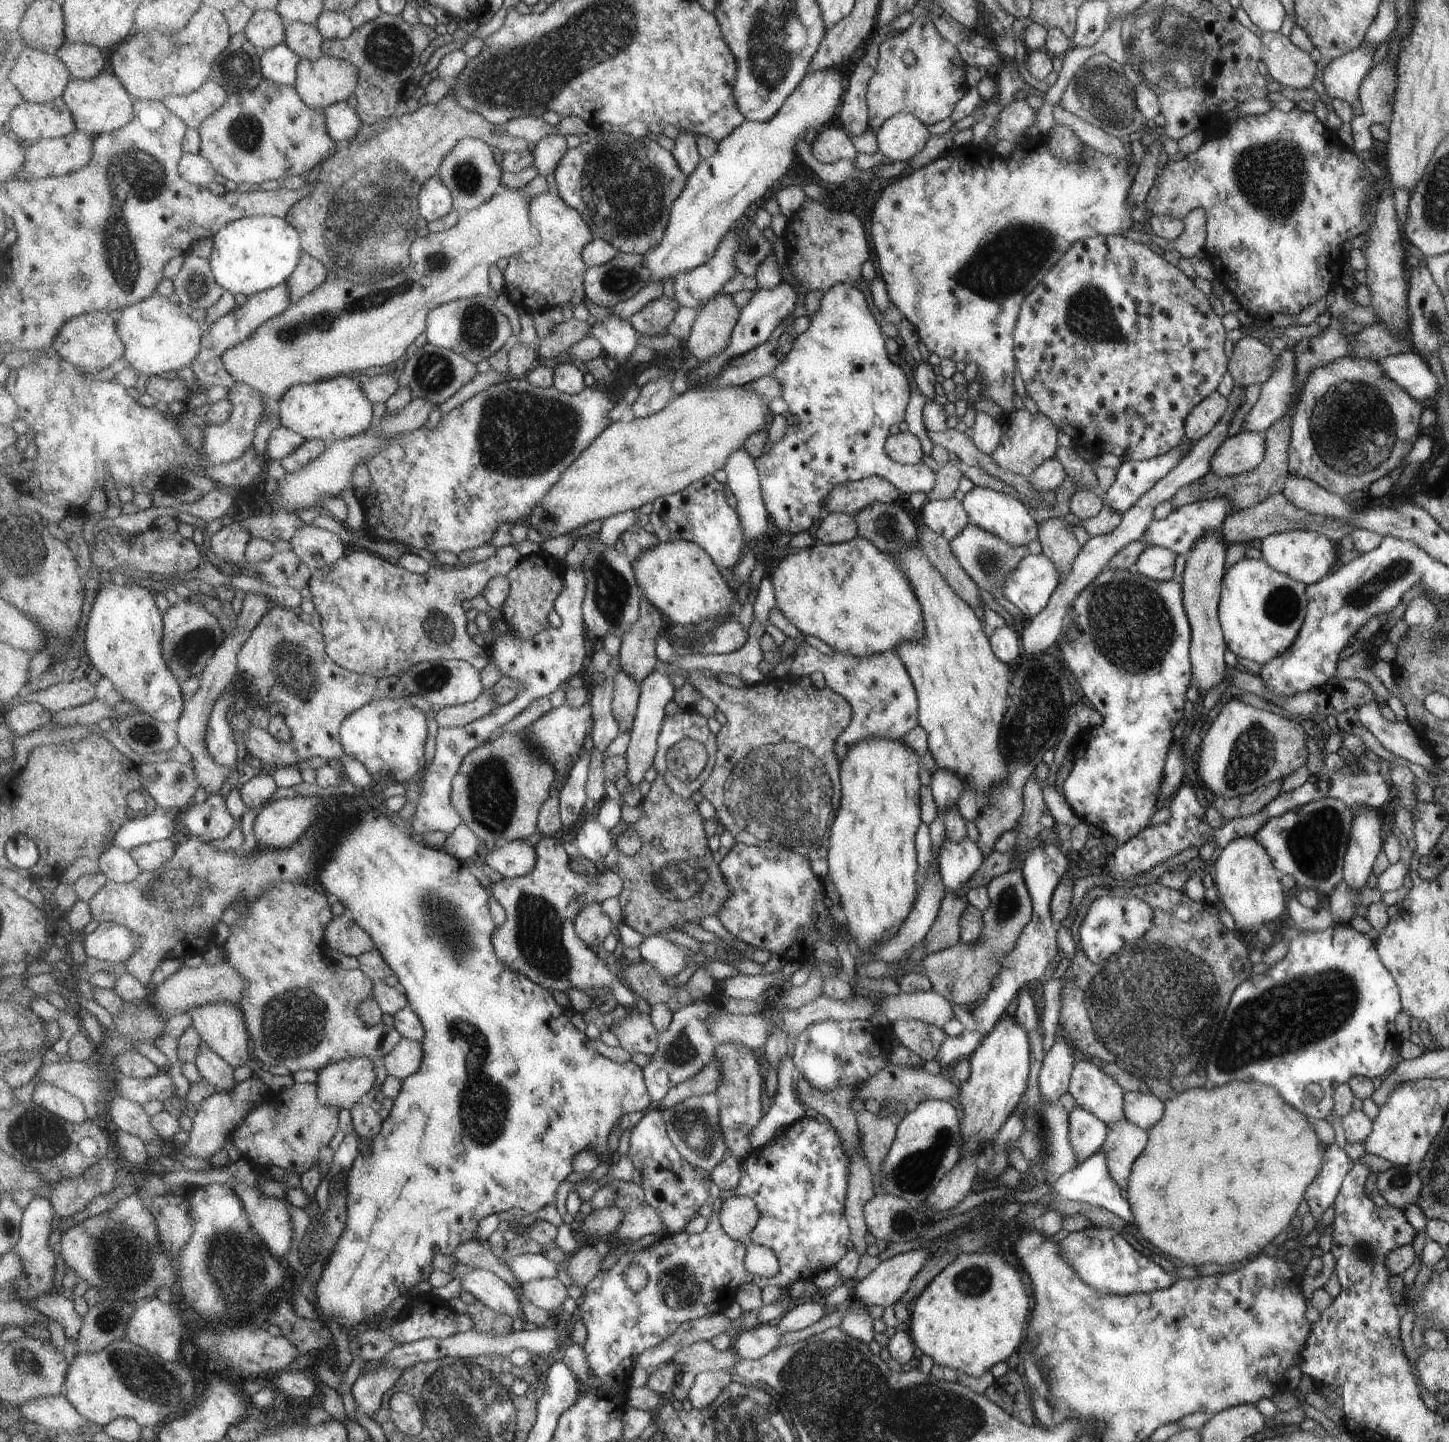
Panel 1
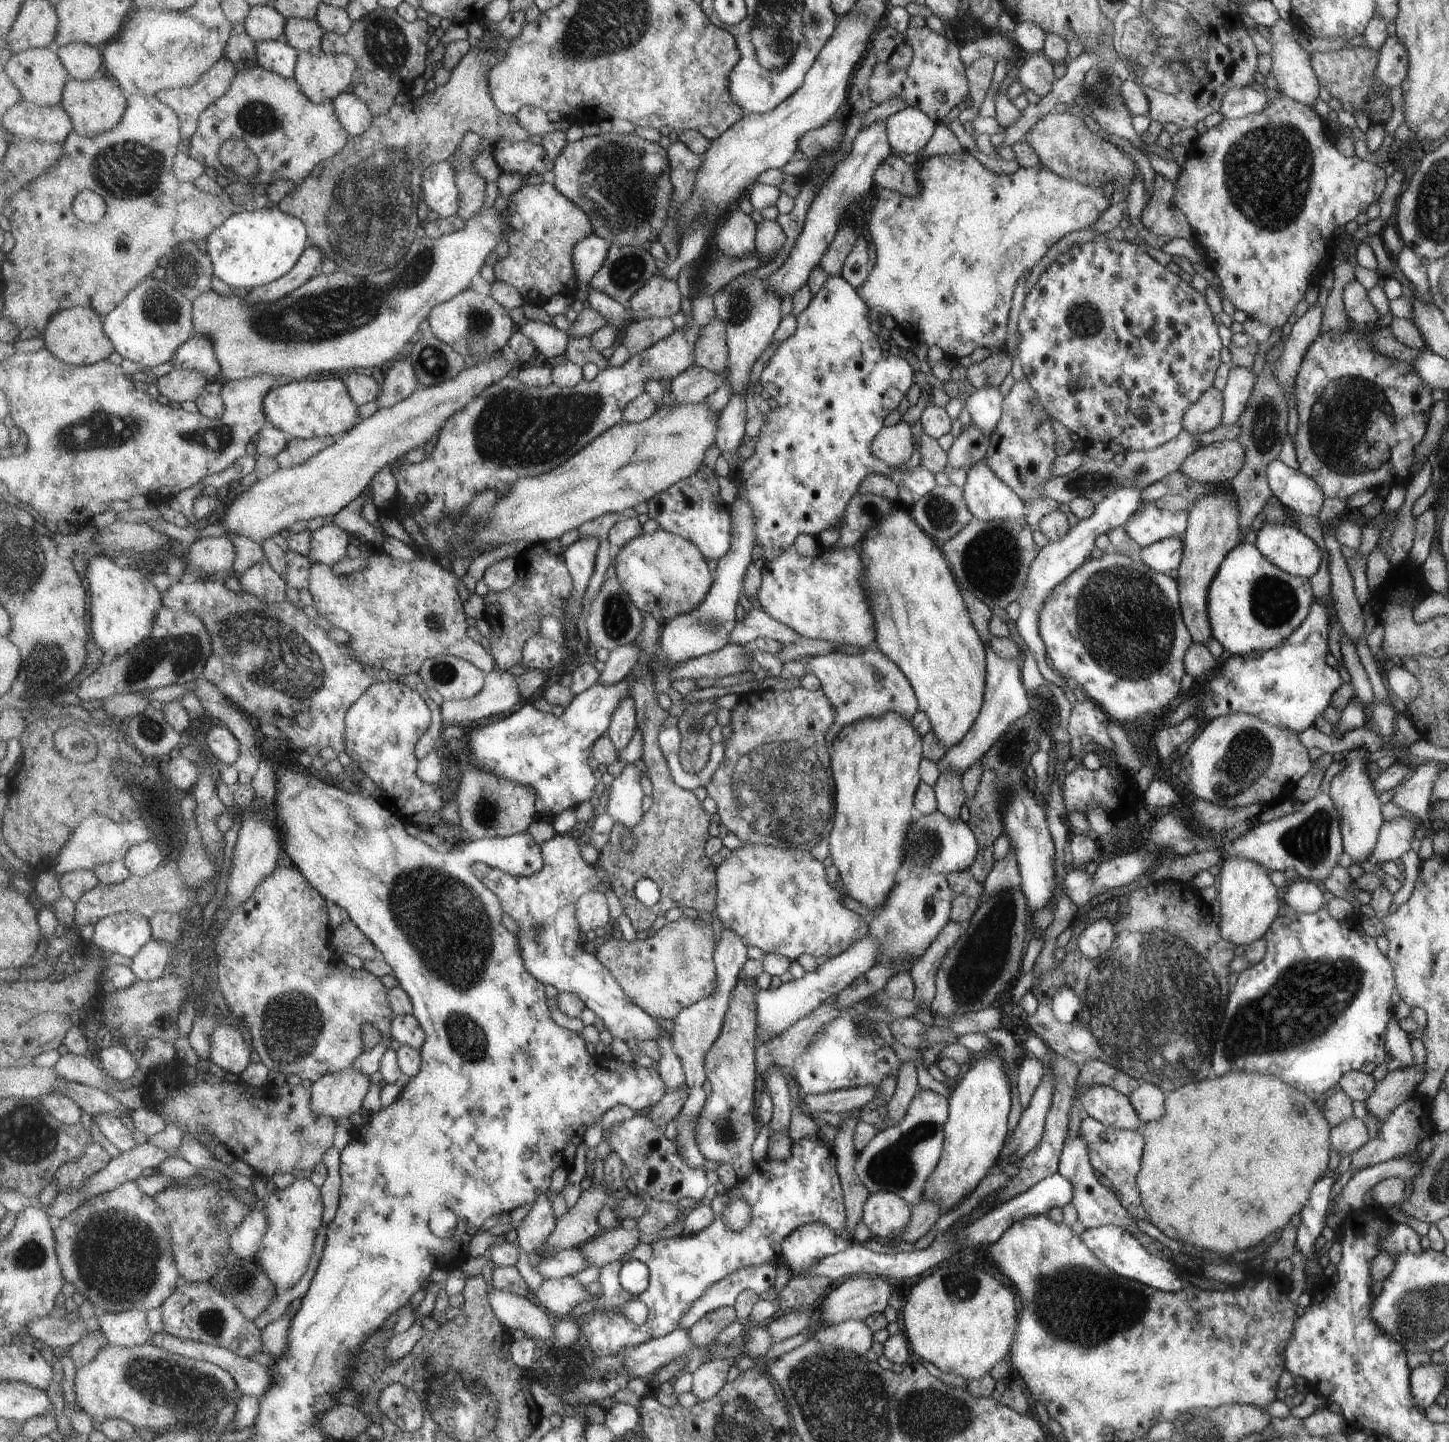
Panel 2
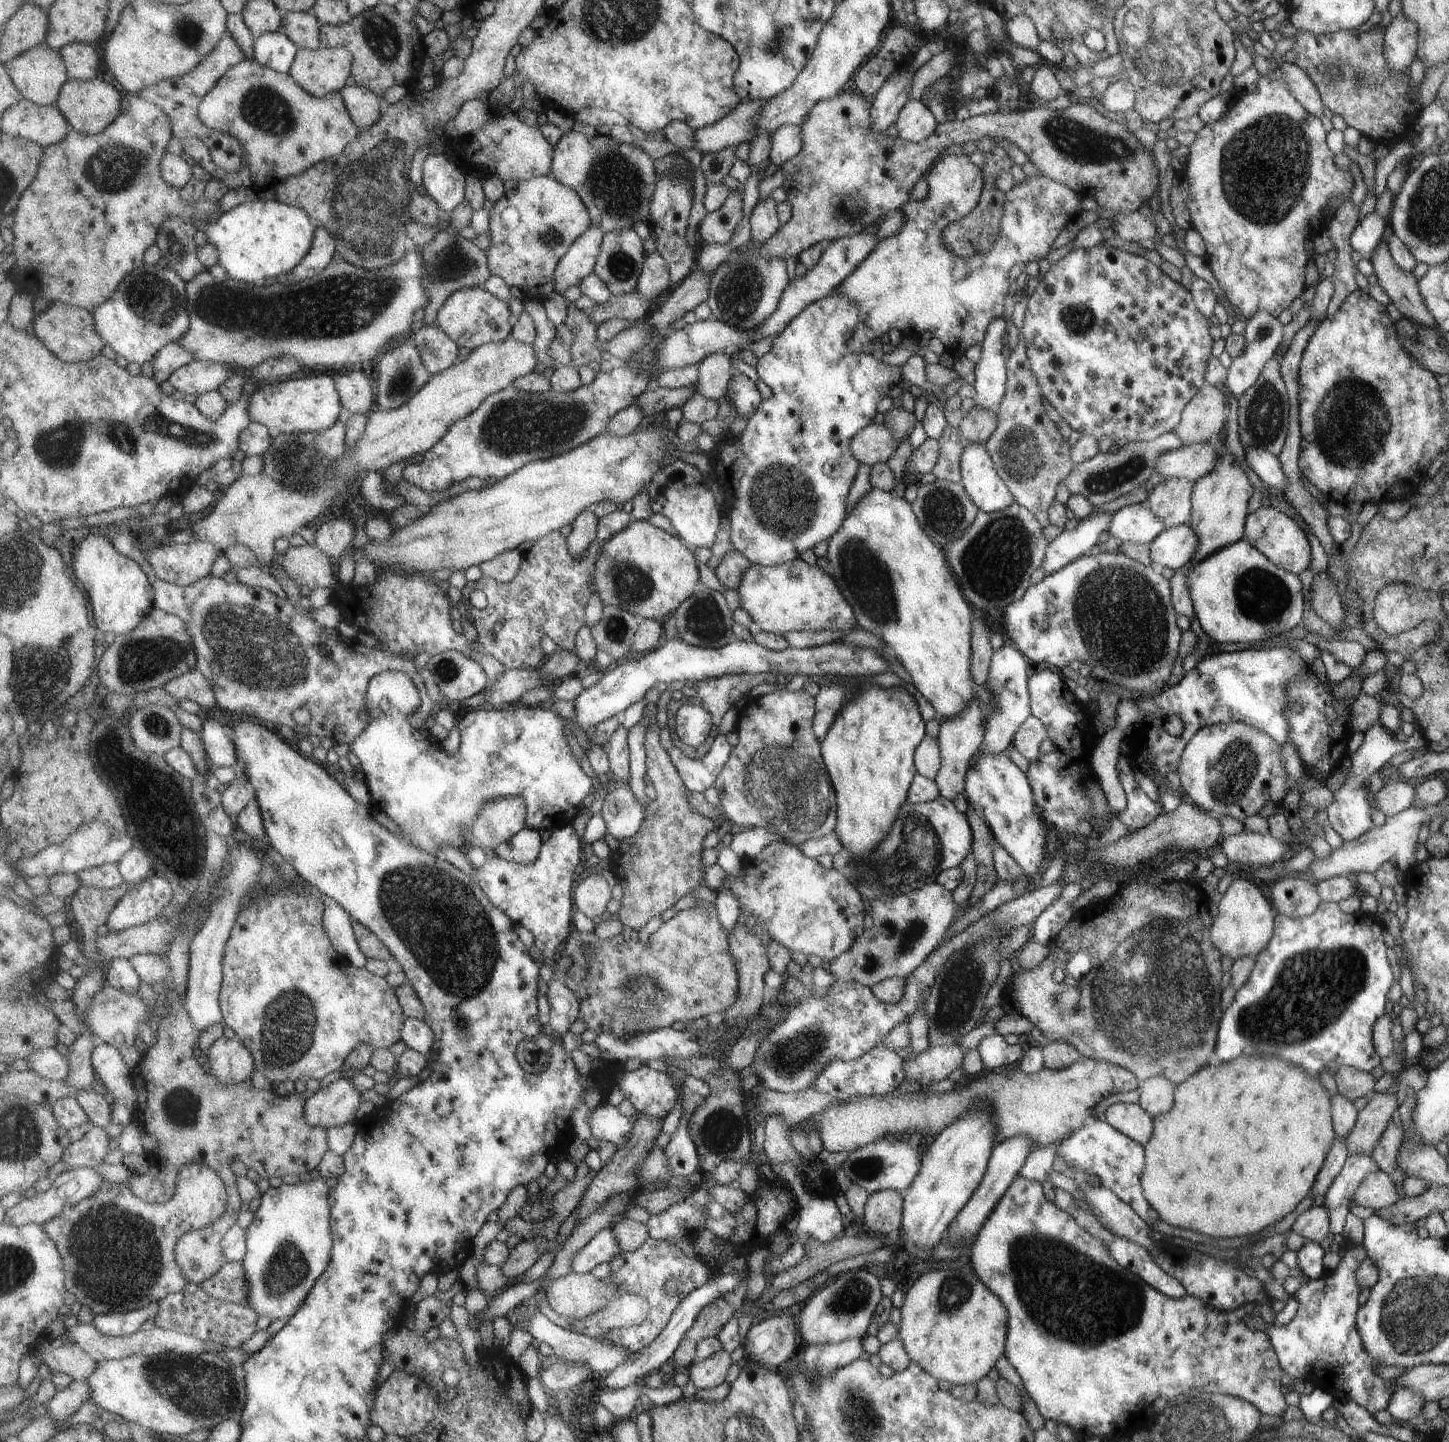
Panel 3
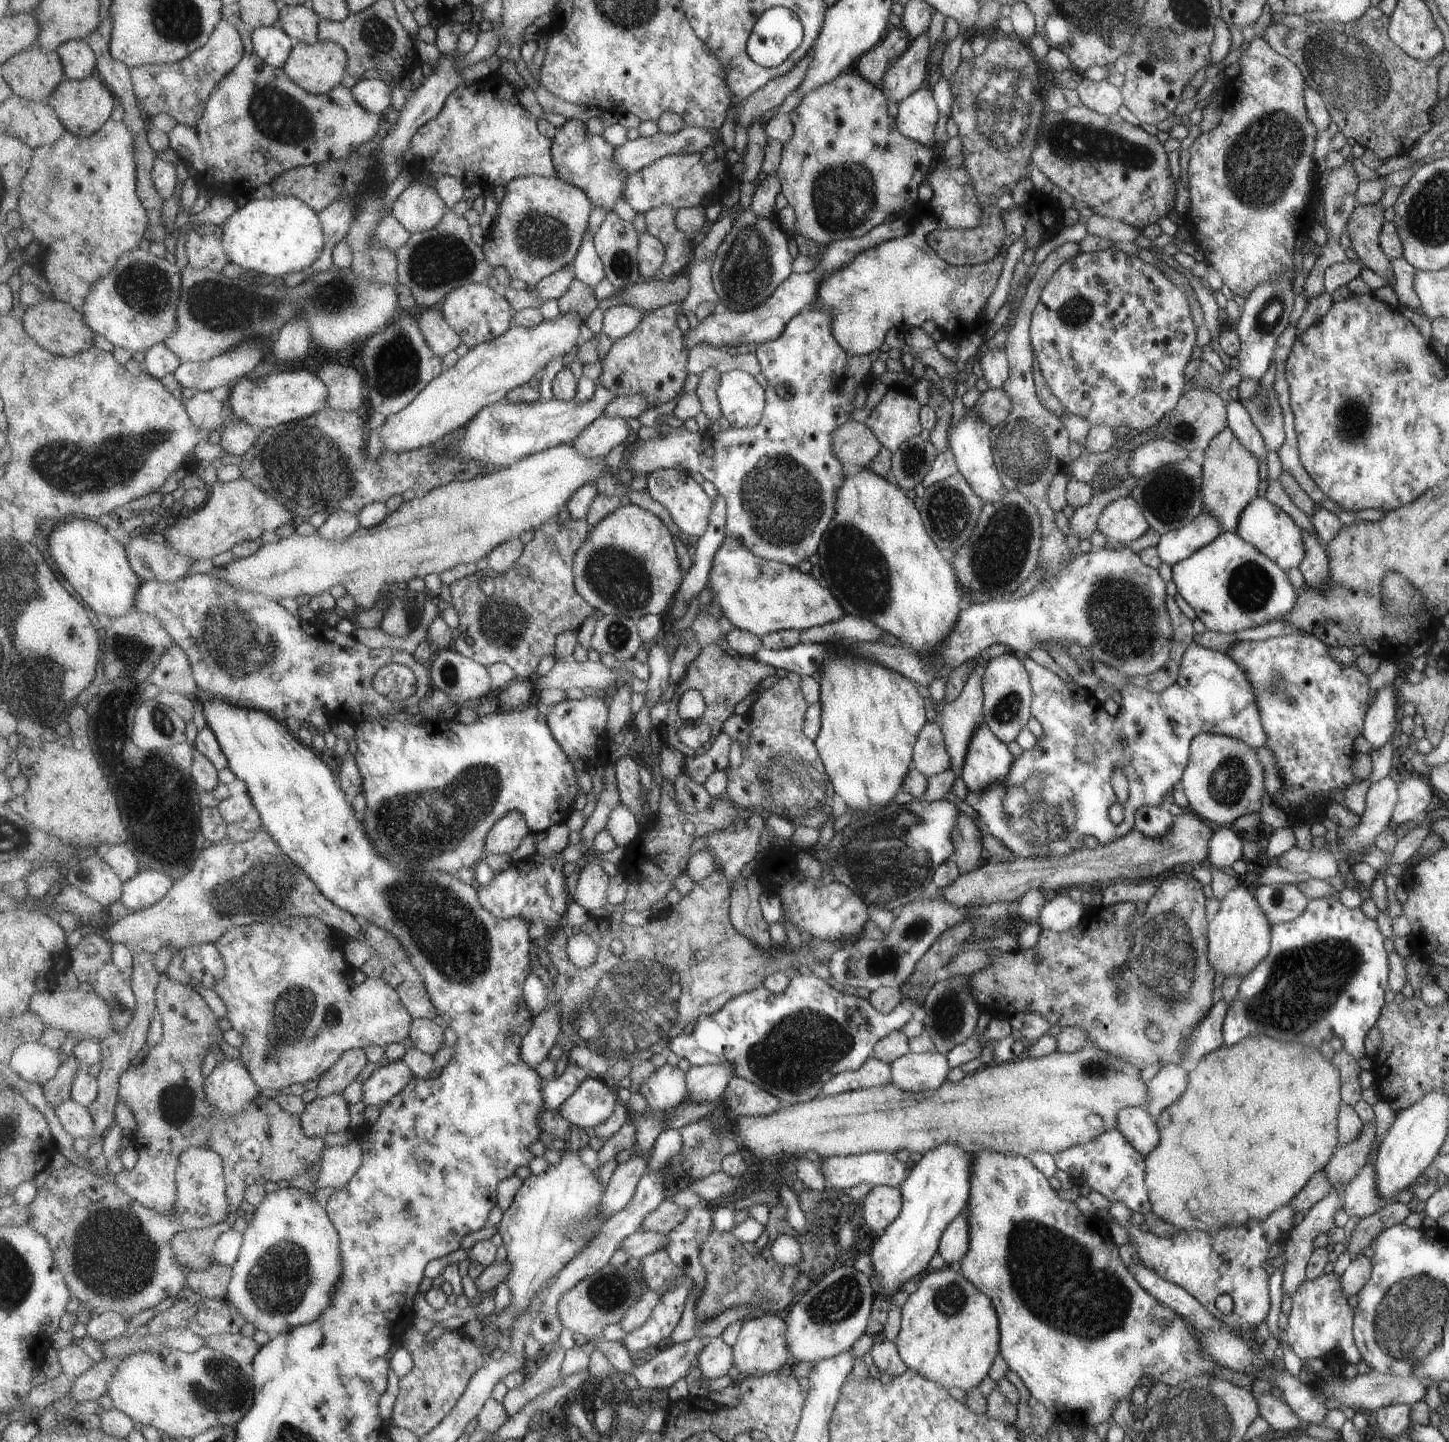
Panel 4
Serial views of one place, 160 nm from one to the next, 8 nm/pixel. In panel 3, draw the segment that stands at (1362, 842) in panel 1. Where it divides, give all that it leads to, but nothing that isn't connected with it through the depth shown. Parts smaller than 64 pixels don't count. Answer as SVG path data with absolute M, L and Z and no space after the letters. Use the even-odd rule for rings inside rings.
M1379 720L1364 731L1362 743L1356 752L1345 756L1349 762L1348 774L1345 776L1343 784L1332 794L1333 802L1325 808L1328 816L1327 823L1343 840L1350 841L1363 831L1373 827L1369 817L1369 809L1373 807L1370 793L1367 790L1369 776L1385 764L1393 754L1402 750L1418 750L1419 747L1425 747L1425 740L1417 728L1405 741L1396 741Z

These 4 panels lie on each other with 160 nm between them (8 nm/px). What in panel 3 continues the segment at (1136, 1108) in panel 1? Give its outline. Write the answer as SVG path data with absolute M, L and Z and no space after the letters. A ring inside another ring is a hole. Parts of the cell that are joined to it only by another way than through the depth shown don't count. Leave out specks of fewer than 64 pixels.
M1163 1075L1147 1077L1140 1083L1138 1105L1152 1118L1166 1113L1174 1104L1174 1085Z

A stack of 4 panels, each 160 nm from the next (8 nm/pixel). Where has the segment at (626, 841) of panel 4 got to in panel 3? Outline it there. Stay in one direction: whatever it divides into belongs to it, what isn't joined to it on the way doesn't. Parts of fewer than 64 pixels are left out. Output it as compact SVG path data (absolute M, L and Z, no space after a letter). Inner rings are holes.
M629 785L608 792L601 812L607 823L608 834L620 841L633 836L646 817L643 805Z

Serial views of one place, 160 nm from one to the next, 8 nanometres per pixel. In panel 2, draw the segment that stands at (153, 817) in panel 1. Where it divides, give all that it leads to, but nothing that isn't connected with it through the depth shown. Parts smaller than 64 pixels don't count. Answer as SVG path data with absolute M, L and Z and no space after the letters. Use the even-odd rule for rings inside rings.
M86 818L79 825L79 830L73 834L73 838L61 849L61 852L54 858L54 865L51 868L55 874L61 876L71 871L89 871L96 866L113 862L123 861L133 845L149 841L151 834L143 822L135 824L117 824L111 818Z

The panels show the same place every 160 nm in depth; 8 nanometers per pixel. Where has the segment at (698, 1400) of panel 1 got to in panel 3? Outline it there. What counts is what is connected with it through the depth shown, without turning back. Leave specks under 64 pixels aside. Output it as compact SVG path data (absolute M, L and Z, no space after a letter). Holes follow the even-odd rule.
M724 1348L702 1361L692 1363L686 1370L698 1388L715 1388L732 1374L731 1354Z

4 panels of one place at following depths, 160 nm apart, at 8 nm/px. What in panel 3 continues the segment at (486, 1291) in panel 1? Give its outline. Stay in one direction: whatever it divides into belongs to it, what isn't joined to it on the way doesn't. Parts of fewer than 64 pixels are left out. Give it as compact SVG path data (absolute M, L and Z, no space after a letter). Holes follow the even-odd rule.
M539 1311L531 1312L528 1315L528 1322L526 1327L534 1338L535 1343L546 1342L554 1350L555 1354L563 1359L568 1364L585 1364L591 1365L595 1372L600 1374L611 1373L614 1368L623 1364L630 1356L633 1356L639 1351L632 1351L623 1345L616 1345L615 1343L603 1344L601 1339L590 1337L589 1335L575 1334L568 1329L561 1328L544 1316Z

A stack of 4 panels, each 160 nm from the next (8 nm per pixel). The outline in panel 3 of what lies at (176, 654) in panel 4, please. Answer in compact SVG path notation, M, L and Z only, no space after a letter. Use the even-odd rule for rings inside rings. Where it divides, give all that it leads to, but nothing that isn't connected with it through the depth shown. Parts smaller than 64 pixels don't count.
M197 668L188 670L179 675L179 678L167 681L164 689L176 699L193 700L197 702L203 711L216 706L216 694L209 679Z

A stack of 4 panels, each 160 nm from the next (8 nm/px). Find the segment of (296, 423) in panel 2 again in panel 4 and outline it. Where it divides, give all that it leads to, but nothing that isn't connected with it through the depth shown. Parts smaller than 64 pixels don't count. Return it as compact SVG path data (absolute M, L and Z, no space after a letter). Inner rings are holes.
M303 369L285 370L257 379L241 379L233 385L229 403L236 418L265 430L315 416L327 406L329 395L327 384L317 374Z

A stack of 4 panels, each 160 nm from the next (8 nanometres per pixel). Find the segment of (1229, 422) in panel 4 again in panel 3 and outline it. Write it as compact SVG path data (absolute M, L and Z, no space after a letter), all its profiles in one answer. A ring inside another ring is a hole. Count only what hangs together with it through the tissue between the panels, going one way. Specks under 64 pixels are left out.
M1248 446L1243 451L1246 463L1260 478L1260 482L1266 488L1269 486L1281 490L1283 494L1286 480L1276 455L1258 446Z

